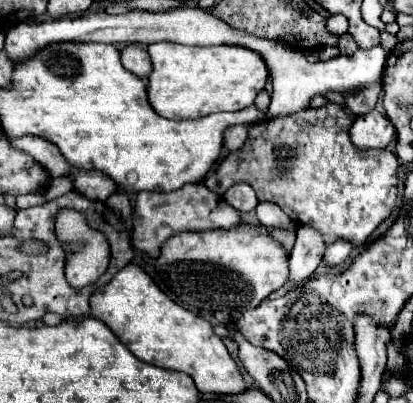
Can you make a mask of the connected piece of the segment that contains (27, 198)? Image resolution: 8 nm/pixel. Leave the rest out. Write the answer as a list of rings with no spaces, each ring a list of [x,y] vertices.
[[[18,195],[16,197],[16,207],[18,209],[24,209],[24,207],[32,207],[32,205],[38,205],[38,203],[42,203],[42,201],[46,201],[46,197],[40,197],[40,195]]]

